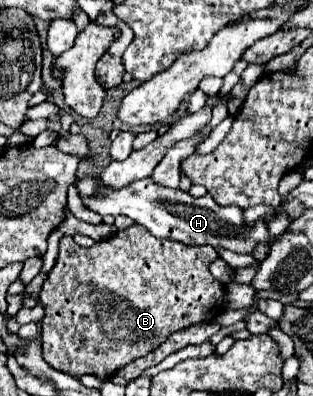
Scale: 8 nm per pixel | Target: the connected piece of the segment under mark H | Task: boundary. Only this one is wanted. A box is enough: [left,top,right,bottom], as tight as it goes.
[77,178,273,254]

